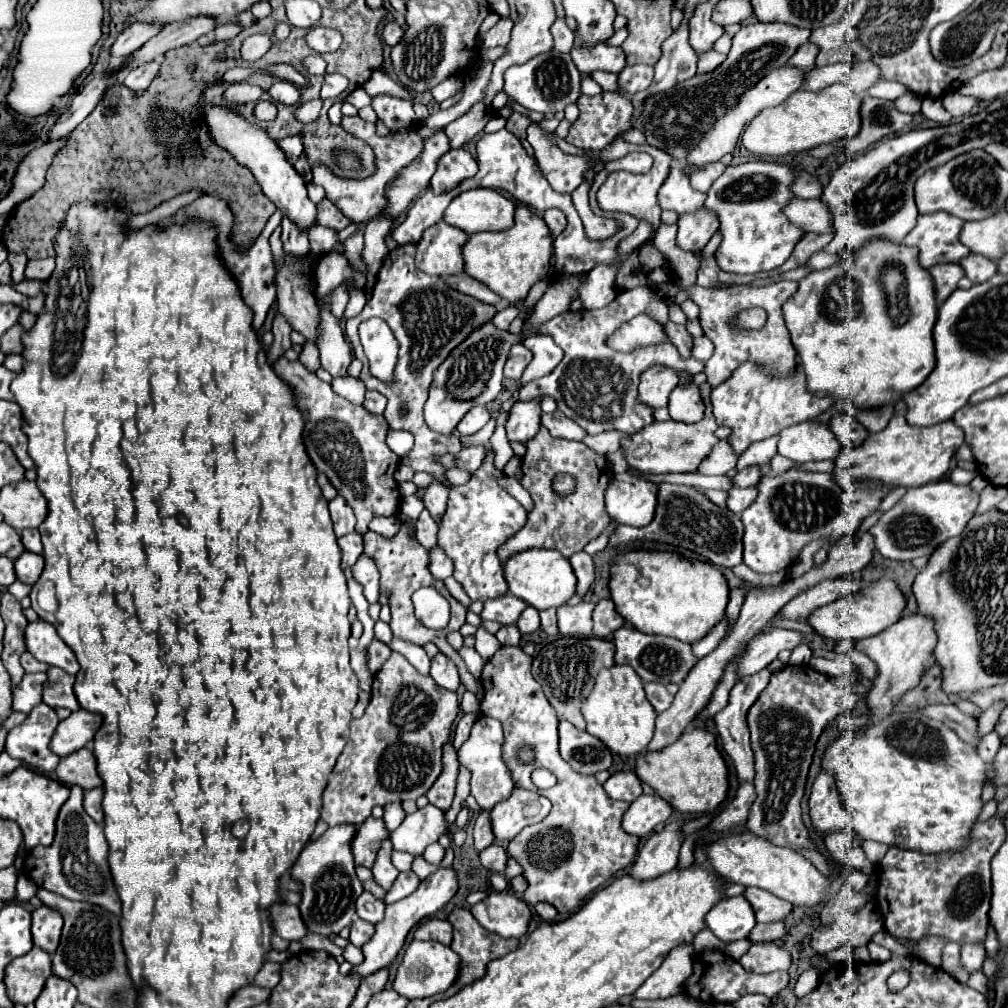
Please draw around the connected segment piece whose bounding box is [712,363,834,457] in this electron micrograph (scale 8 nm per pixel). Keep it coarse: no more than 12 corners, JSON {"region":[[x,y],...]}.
{"region":[[742,363],[712,389],[738,457],[750,443],[828,411],[832,397]]}

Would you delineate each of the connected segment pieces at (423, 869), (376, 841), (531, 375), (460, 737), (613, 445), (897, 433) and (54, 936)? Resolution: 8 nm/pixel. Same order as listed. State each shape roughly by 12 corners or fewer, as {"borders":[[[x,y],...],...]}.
{"borders":[[[422,855],[414,857],[412,871],[426,879],[438,867],[428,863]],[[366,819],[352,843],[356,865],[372,869],[382,841],[382,819]],[[528,337],[532,361],[522,383],[544,377],[562,361],[552,337]],[[472,711],[458,721],[454,745],[456,751],[470,737],[480,711]],[[606,431],[586,435],[584,445],[596,453],[618,451],[626,433]],[[906,405],[864,445],[842,449],[834,479],[918,487],[944,477],[964,443],[950,419],[912,427]],[[46,905],[32,911],[36,947],[52,955],[62,917]]]}

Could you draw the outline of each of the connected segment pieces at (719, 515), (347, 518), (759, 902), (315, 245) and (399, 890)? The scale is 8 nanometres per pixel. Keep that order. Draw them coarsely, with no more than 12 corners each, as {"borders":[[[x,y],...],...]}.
{"borders":[[[658,485],[648,527],[610,545],[662,541],[718,567],[742,563],[742,521],[690,485]],[[340,495],[330,501],[338,539],[354,531],[354,511]],[[748,887],[758,923],[784,921],[792,905],[768,891]],[[320,225],[310,231],[310,251],[324,253],[332,249],[336,231]],[[412,871],[400,873],[384,903],[394,903],[416,891],[420,879]]]}

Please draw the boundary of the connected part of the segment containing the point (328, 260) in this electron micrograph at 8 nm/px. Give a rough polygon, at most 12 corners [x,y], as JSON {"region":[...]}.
{"region":[[340,253],[324,255],[316,263],[314,293],[328,295],[346,279],[358,289],[366,273],[356,271]]}

